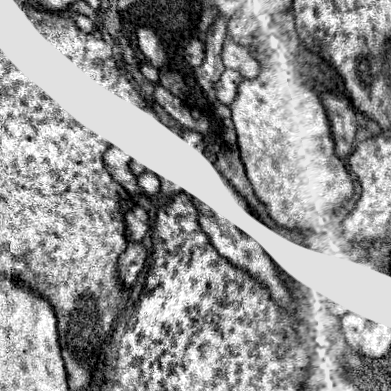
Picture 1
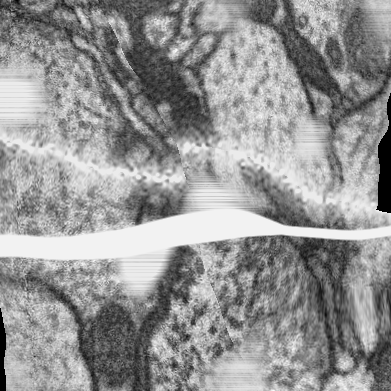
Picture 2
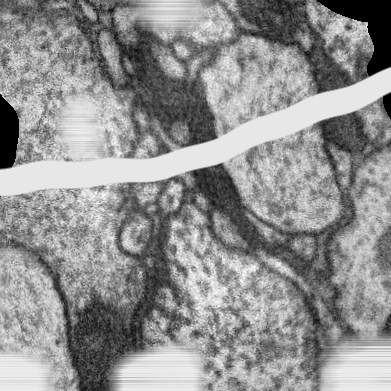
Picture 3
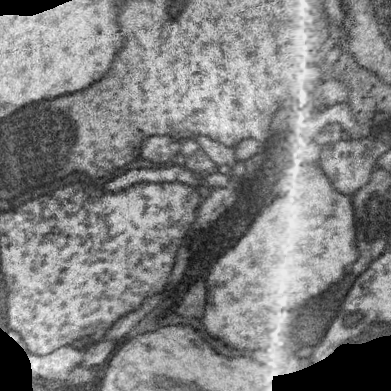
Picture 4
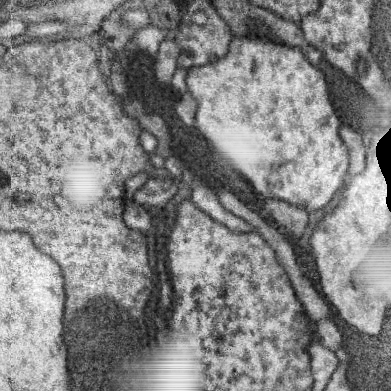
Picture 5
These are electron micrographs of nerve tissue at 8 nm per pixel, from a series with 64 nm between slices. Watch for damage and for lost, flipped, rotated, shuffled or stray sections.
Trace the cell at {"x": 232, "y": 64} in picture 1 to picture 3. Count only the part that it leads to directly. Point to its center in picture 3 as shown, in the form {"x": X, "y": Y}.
{"x": 209, "y": 24}

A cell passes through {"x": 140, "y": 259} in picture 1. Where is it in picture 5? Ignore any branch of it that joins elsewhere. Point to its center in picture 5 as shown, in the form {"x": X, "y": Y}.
{"x": 136, "y": 217}

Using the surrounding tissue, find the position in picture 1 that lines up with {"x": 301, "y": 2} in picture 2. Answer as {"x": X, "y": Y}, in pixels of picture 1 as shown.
{"x": 322, "y": 16}

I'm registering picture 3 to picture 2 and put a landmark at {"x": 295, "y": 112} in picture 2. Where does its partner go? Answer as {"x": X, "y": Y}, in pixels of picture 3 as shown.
{"x": 312, "y": 169}

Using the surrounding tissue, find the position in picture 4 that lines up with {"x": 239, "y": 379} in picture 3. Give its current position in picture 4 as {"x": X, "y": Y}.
{"x": 55, "y": 275}

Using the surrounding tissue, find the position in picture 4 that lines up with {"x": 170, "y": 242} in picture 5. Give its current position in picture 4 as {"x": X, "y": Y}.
{"x": 146, "y": 187}

